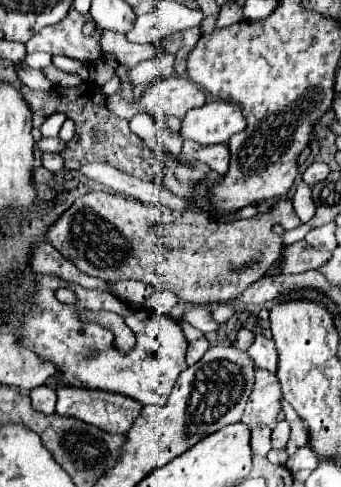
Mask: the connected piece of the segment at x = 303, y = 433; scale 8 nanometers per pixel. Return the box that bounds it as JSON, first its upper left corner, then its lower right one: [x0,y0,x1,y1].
[282,401,310,457]

